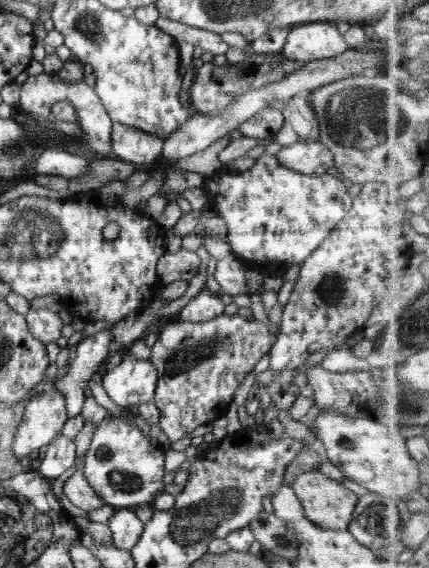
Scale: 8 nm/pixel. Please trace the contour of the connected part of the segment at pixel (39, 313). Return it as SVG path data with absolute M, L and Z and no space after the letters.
M31 309L25 314L25 321L29 332L45 345L49 342L57 342L57 339L61 338L61 328L65 324L61 318L61 312L48 309Z

